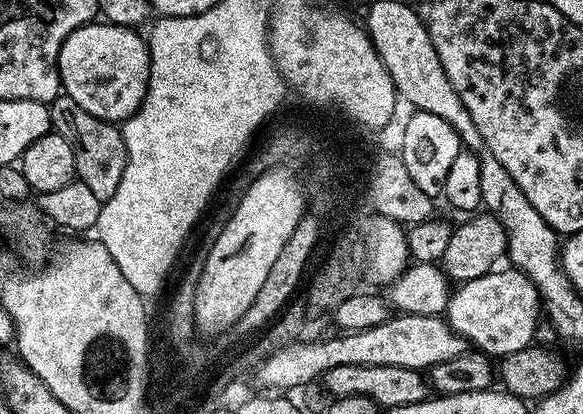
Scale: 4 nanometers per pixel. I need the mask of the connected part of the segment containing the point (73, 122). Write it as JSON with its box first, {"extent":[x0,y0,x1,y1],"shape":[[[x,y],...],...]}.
{"extent":[50,95,128,202],"shape":[[[61,95],[50,103],[52,110],[52,129],[61,133],[74,147],[74,163],[76,164],[76,176],[82,183],[90,187],[101,202],[108,201],[114,191],[118,191],[118,183],[122,183],[122,173],[126,171],[128,156],[126,155],[126,143],[123,132],[113,122],[103,121],[90,111],[82,111],[74,99]]]}

